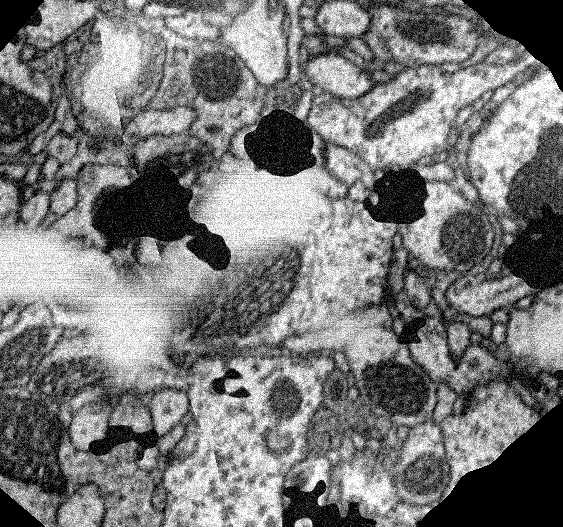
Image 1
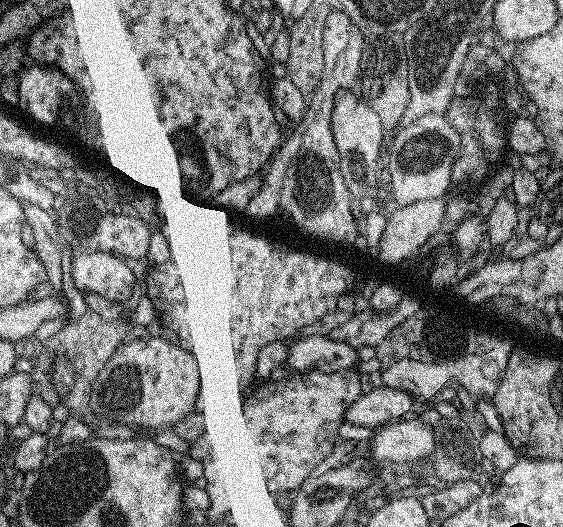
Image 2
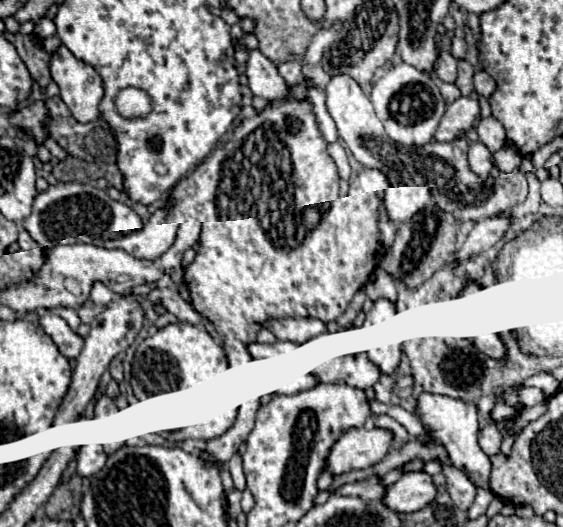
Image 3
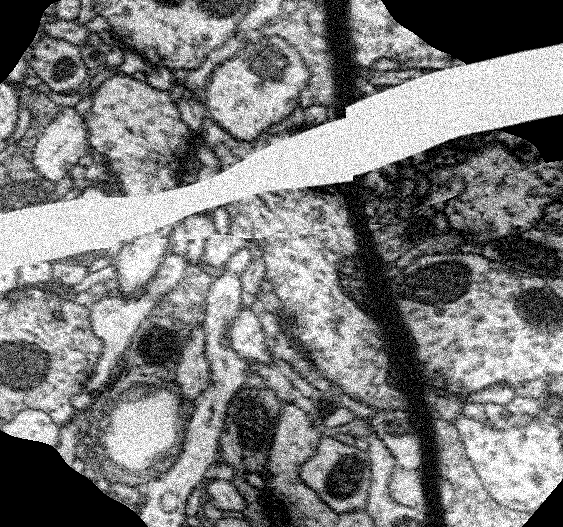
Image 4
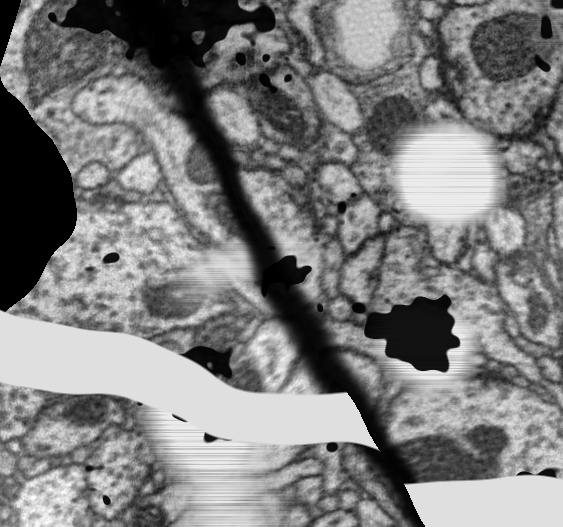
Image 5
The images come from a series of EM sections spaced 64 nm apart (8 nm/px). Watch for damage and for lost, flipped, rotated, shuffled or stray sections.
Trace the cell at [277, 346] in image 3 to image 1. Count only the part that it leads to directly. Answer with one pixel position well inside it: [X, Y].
[347, 165]

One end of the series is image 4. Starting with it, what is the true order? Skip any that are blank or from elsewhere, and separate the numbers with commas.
4, 2, 5, 1, 3

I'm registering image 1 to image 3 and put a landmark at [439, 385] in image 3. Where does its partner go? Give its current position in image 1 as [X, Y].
[245, 75]

